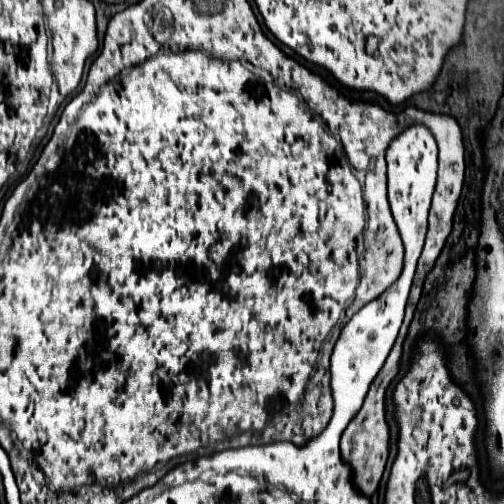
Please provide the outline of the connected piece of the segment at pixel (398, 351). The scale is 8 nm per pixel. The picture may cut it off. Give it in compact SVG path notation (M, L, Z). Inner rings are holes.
M406 306L403 323L393 348L385 361L385 365L381 367L379 375L377 375L375 381L371 383L363 407L361 407L359 413L351 419L351 423L347 425L347 429L343 431L343 437L341 437L341 455L343 455L343 459L353 467L353 471L355 471L355 485L357 485L357 489L359 489L361 493L365 493L365 495L373 495L373 493L375 493L375 489L377 489L377 485L379 485L379 481L381 481L381 477L383 477L385 463L387 463L387 459L389 459L389 423L387 423L387 419L385 419L385 393L387 393L387 389L389 389L389 383L391 383L391 381L397 377L397 373L399 373L401 355L403 355L403 343L405 343L409 325L411 325L411 321L413 321L413 315L415 315L415 309Z

